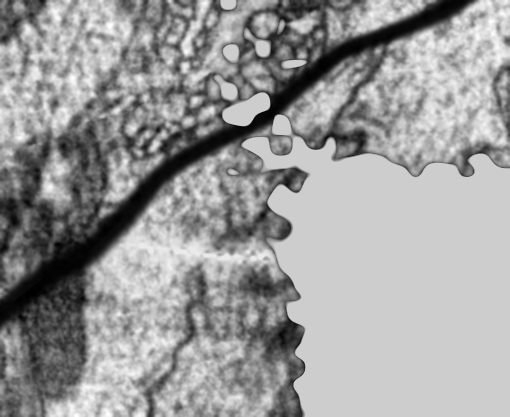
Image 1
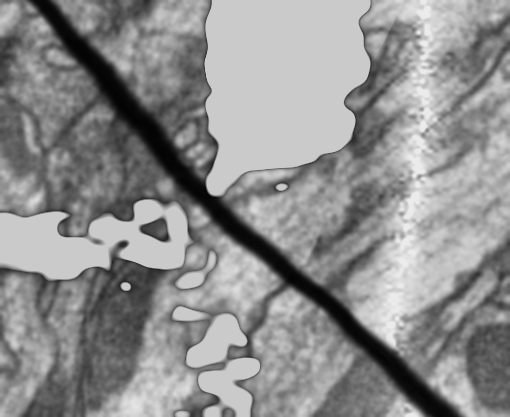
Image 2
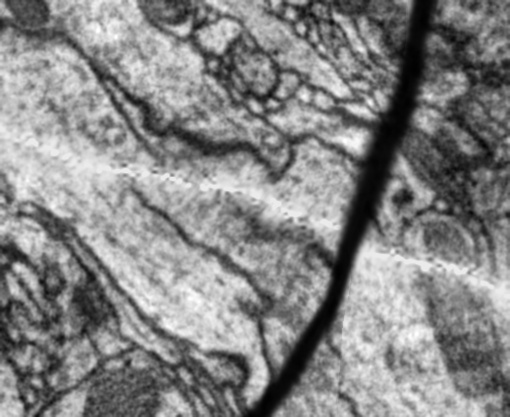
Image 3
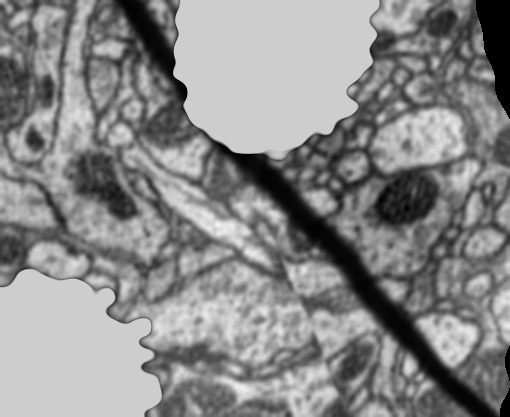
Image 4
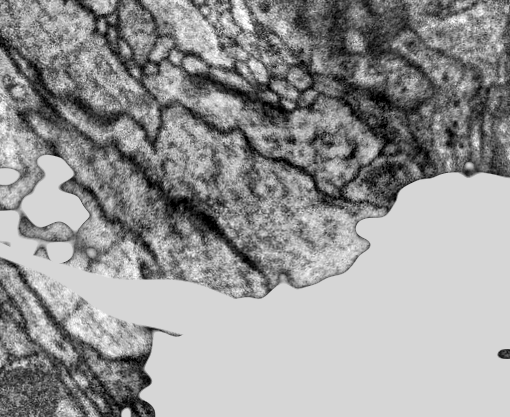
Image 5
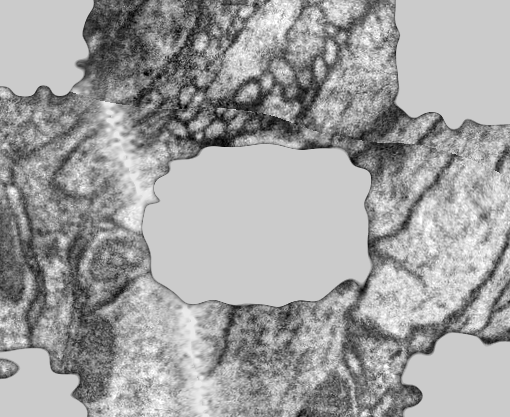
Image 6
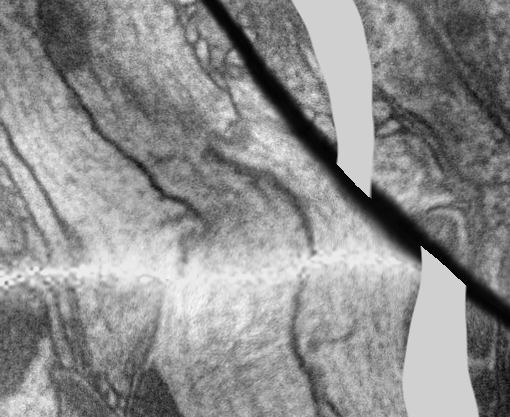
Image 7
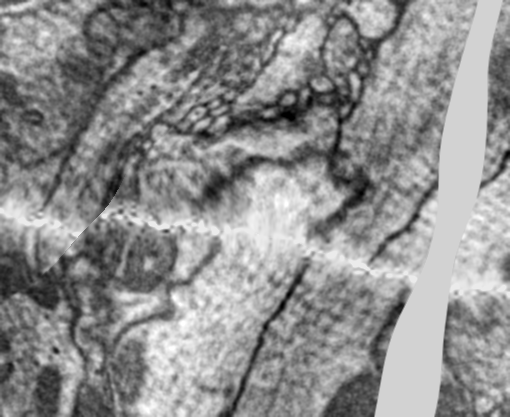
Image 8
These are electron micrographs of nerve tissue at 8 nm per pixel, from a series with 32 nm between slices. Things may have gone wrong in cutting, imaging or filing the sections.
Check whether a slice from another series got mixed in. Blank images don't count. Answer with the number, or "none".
4

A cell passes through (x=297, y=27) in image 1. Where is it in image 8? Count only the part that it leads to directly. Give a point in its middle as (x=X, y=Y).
(x=376, y=15)

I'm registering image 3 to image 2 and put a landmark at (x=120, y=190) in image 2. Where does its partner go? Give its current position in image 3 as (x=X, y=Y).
(x=469, y=204)

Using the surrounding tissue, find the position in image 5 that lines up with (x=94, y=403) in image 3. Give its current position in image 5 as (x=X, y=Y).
(x=2, y=399)

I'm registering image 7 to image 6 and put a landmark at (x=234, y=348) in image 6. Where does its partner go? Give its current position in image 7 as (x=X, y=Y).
(x=280, y=329)

